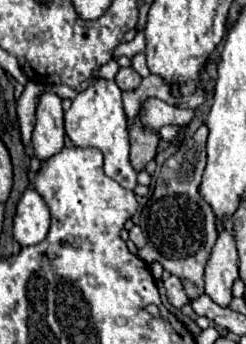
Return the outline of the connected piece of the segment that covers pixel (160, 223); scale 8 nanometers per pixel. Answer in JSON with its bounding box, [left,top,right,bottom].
[140,124,218,298]

